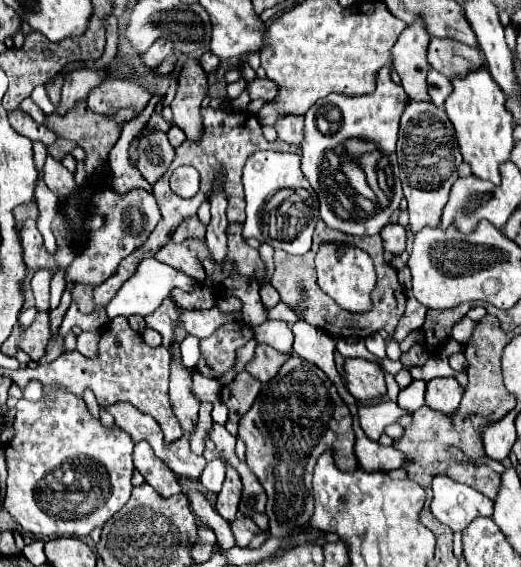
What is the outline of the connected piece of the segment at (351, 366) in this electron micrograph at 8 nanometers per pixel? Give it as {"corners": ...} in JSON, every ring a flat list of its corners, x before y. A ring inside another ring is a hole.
{"corners":[[348,357,344,369,348,391,354,395,354,399,374,399,386,393,384,373,376,363,360,357]]}

